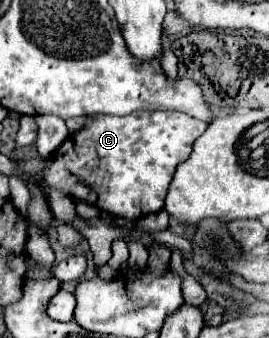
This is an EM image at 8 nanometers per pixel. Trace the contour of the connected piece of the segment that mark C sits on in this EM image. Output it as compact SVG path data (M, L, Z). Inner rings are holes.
M149 110L131 112L129 116L91 116L79 132L67 136L67 140L47 158L45 182L53 190L61 190L75 202L85 202L115 218L141 220L147 214L155 214L163 208L167 188L175 174L175 168L191 154L193 142L205 132L207 122L201 122L189 114L177 110Z

